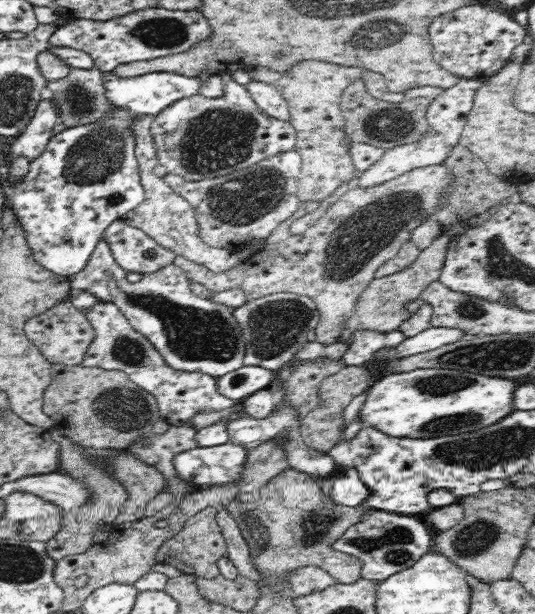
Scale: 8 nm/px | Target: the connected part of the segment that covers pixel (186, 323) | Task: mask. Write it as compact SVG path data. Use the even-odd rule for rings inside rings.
M99 239L86 267L68 281L72 288L89 291L100 302L116 304L131 326L145 335L153 349L175 370L206 373L219 378L243 366L246 343L234 318L234 307L199 298L193 293L186 273L174 264L142 274L138 283L129 283L127 275L112 256L108 242Z

